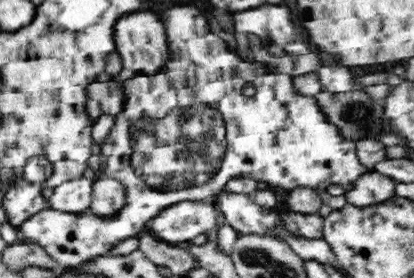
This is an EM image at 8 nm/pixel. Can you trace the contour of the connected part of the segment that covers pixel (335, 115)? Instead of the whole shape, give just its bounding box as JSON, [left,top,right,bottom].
[315,90,392,142]

